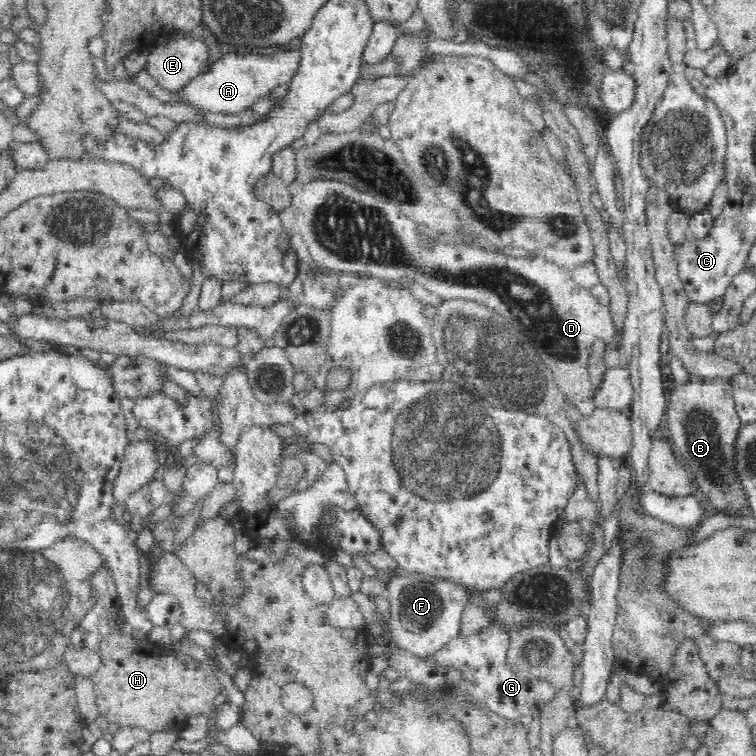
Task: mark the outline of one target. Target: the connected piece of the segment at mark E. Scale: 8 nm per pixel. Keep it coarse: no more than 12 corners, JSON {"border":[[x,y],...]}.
{"border":[[186,35],[147,51],[146,72],[178,94],[206,71],[209,47]]}

